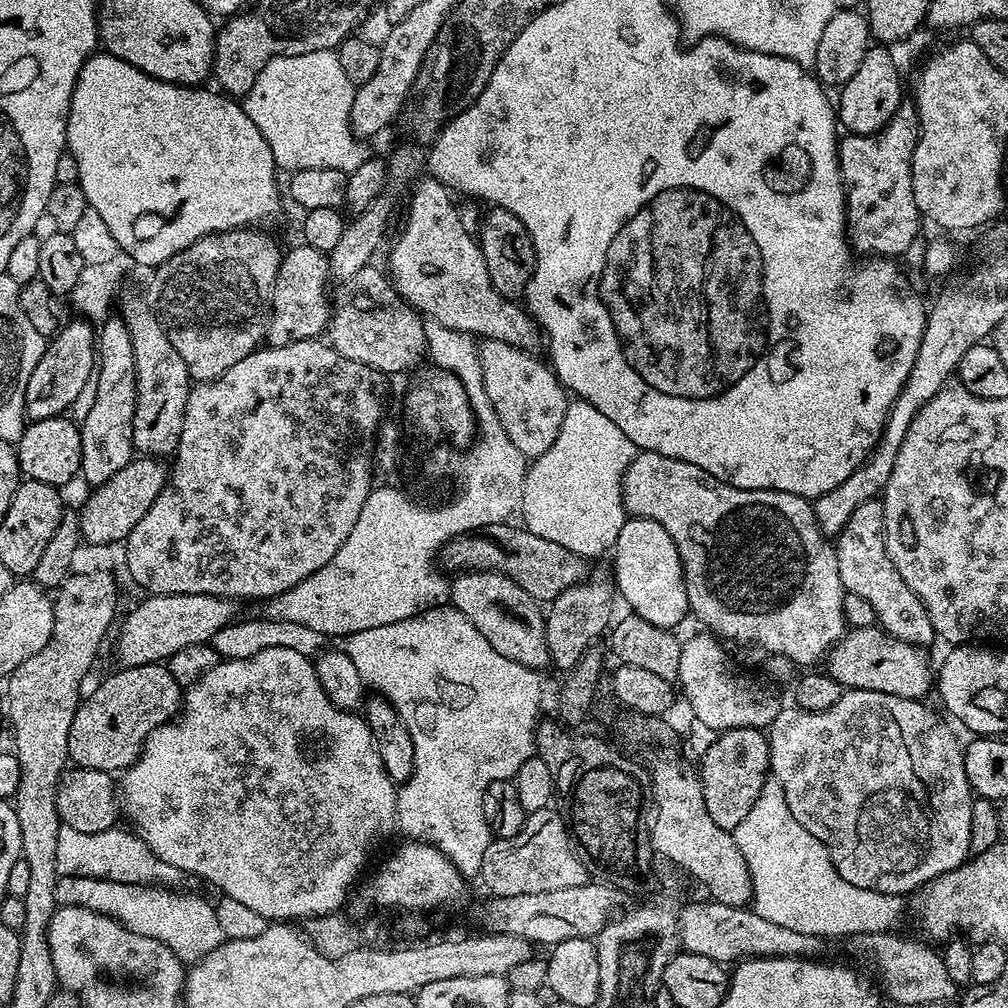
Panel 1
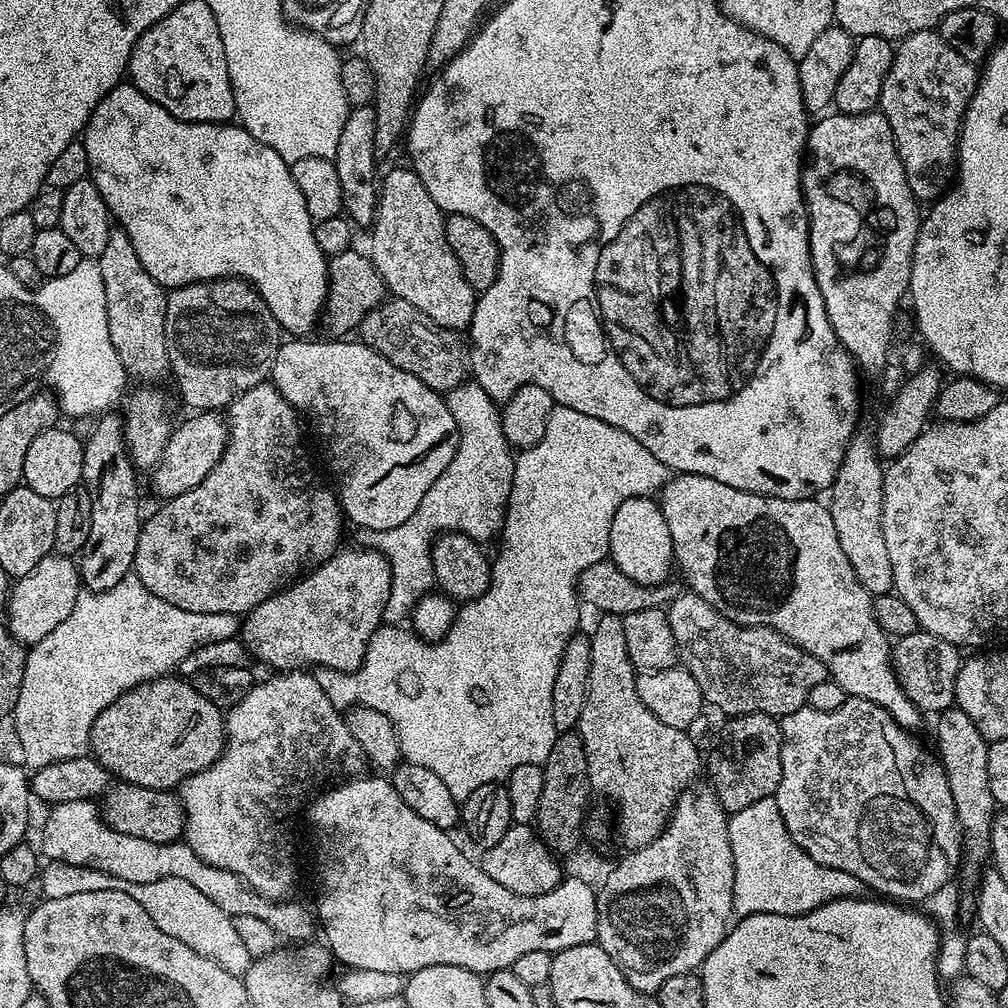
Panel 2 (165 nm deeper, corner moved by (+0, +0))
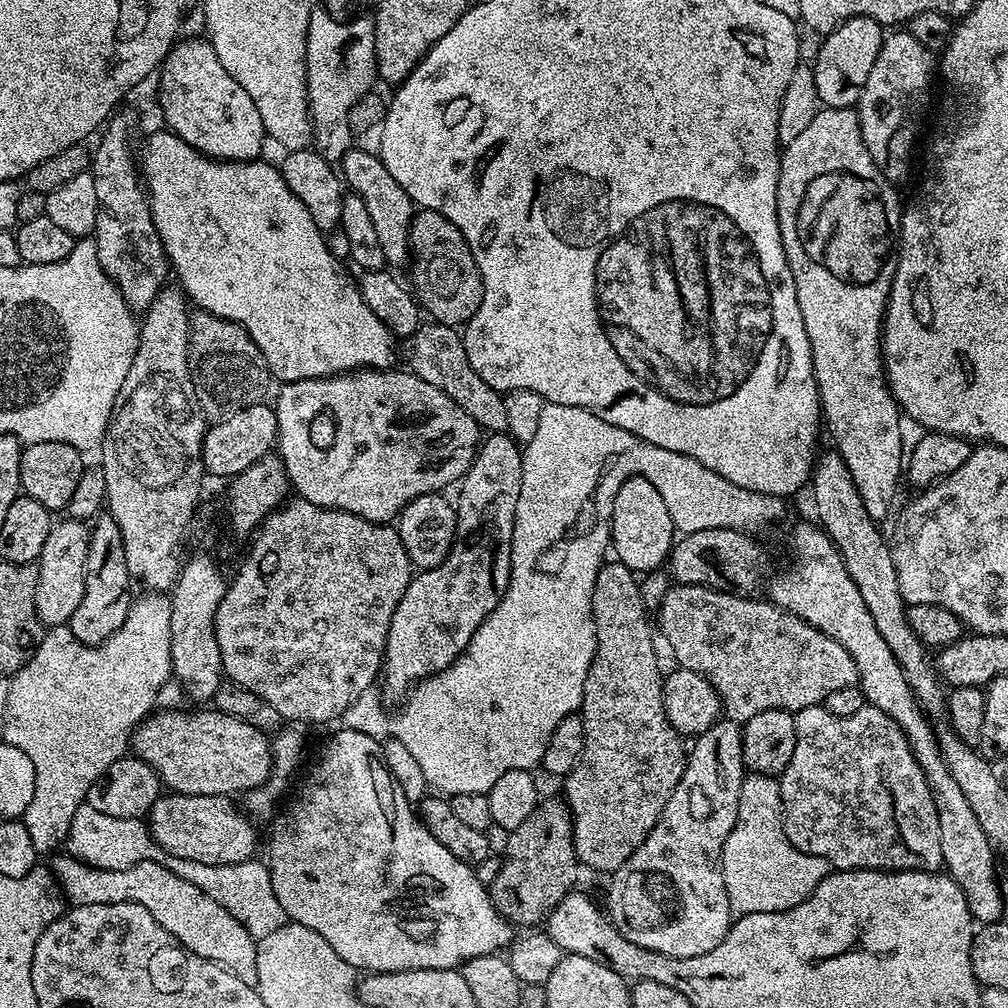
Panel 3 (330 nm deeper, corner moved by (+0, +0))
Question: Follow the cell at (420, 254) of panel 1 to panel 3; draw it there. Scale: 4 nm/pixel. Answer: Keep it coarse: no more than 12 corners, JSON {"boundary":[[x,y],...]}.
{"boundary":[[375,151],[339,161],[385,261],[407,265],[414,205]]}

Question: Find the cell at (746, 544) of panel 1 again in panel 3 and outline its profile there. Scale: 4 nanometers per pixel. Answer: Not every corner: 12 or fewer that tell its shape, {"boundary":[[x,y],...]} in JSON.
{"boundary":[[823,528],[767,599],[842,642],[865,701],[898,722],[938,810],[947,875],[995,924],[993,852],[937,729]]}

